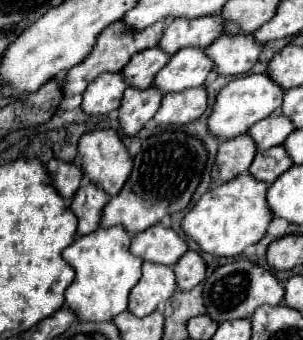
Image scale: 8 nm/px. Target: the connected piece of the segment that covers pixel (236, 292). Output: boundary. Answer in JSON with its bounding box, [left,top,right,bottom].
[203,260,285,324]

